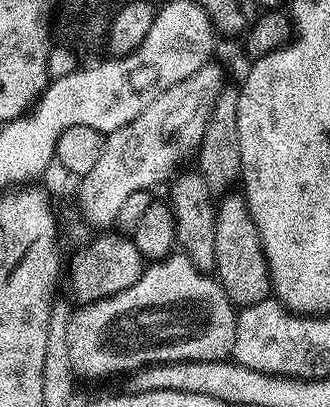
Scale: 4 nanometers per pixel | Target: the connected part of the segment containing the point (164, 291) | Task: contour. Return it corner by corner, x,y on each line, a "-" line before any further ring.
171,254
151,263
149,266
143,267
142,276
134,285
122,289
114,296
106,296
103,299
106,304
98,305
96,310
106,312
106,314
104,314
102,320
96,320
96,324
92,324
92,326
96,326
96,336
98,336
96,346
92,346
94,350
98,350
98,378
108,378
108,376
116,375
117,372
130,372
133,368
142,370
152,364
166,364
170,360
225,360
233,353
236,322
238,321
235,305
217,279
213,275
200,272
196,265
184,254

